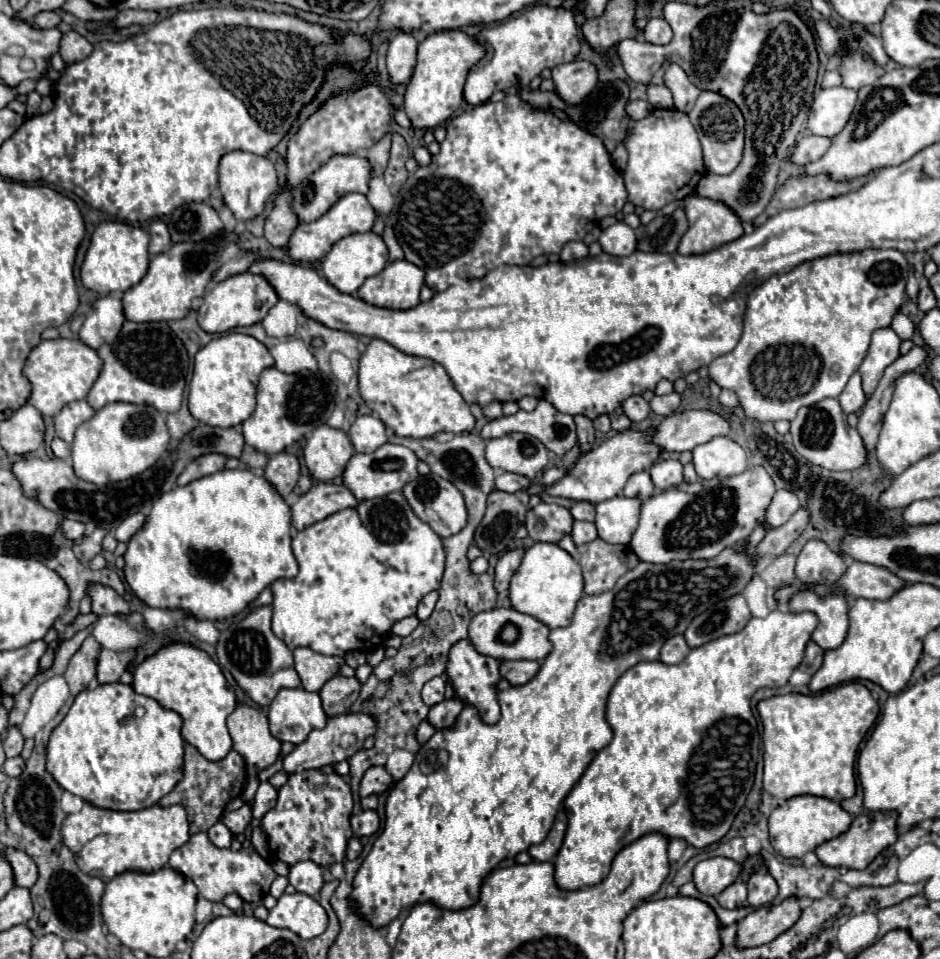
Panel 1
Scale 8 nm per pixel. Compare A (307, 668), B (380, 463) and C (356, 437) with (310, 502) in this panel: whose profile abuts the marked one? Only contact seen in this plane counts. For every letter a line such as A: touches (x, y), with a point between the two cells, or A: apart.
A: apart
B: touches (349, 490)
C: apart

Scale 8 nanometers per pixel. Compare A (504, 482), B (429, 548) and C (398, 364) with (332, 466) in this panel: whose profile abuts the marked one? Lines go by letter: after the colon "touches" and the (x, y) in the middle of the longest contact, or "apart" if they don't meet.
A: apart
B: apart
C: apart

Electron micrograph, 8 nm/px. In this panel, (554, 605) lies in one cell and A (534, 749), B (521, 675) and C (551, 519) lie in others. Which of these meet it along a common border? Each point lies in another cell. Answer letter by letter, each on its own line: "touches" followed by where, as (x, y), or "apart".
A: touches (572, 616)
B: apart
C: touches (545, 542)

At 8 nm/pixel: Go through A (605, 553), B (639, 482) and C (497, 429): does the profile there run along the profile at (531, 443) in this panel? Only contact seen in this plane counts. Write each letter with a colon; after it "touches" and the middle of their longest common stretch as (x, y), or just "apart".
A: apart
B: apart
C: touches (524, 433)

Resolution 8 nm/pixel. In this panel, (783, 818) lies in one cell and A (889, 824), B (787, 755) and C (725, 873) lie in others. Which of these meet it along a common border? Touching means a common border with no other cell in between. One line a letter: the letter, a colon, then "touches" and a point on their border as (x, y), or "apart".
A: touches (836, 836)
B: touches (814, 795)
C: apart

